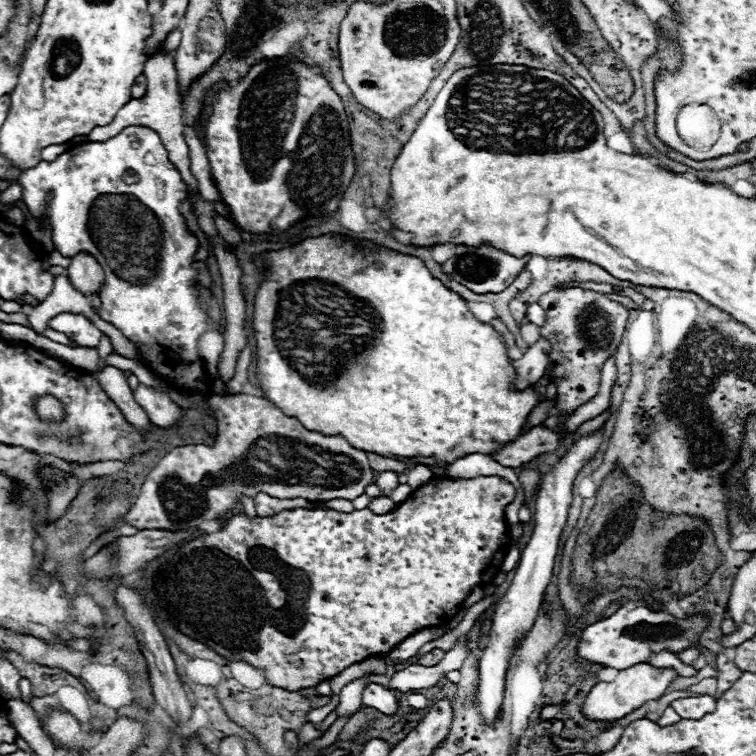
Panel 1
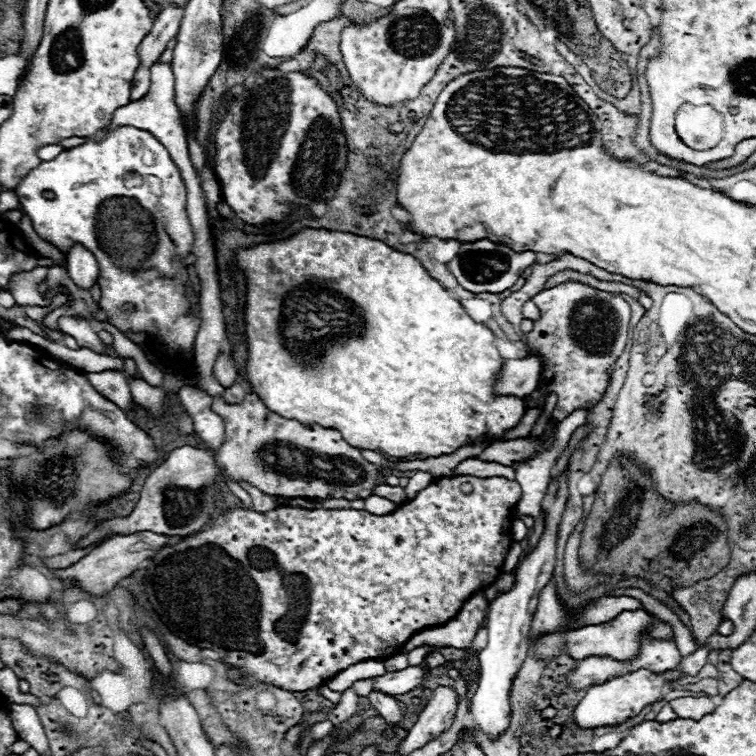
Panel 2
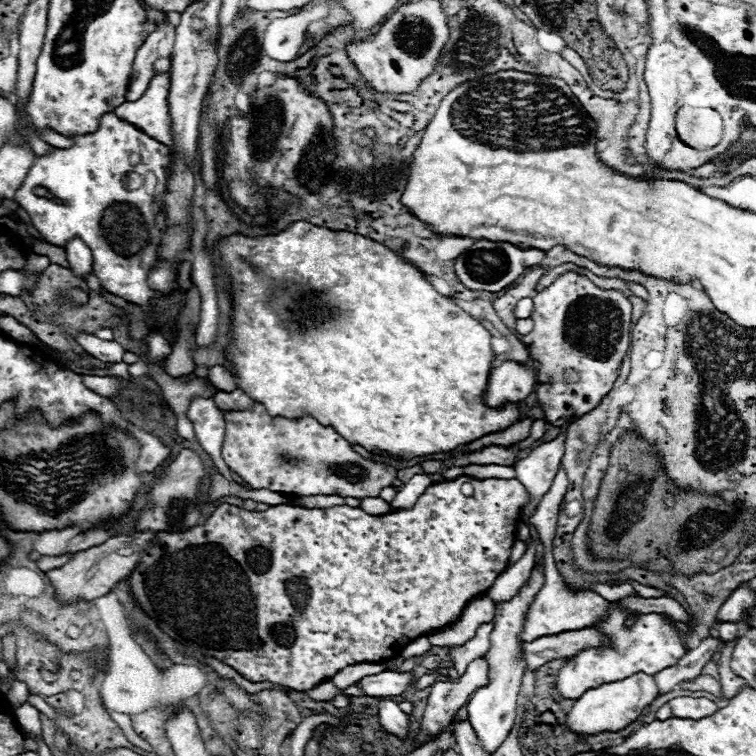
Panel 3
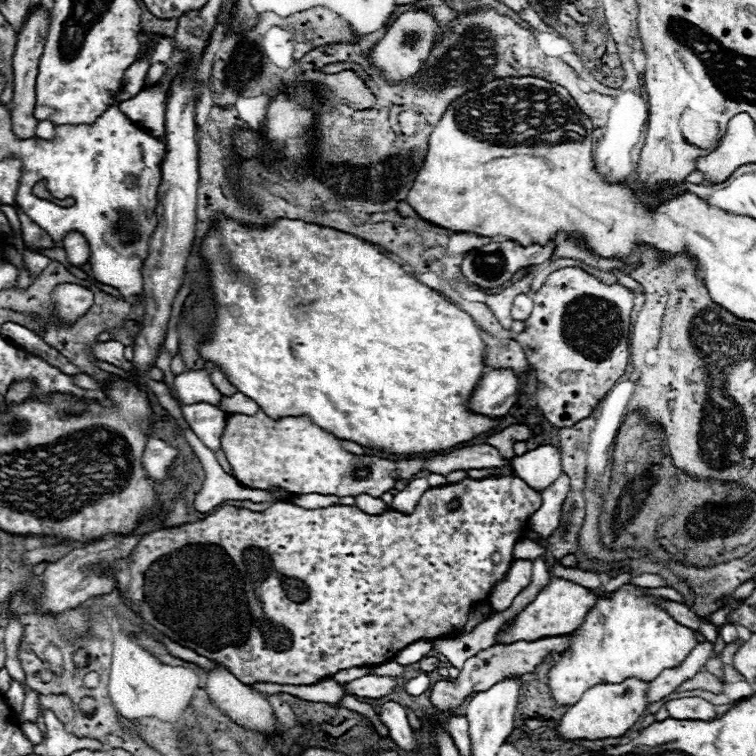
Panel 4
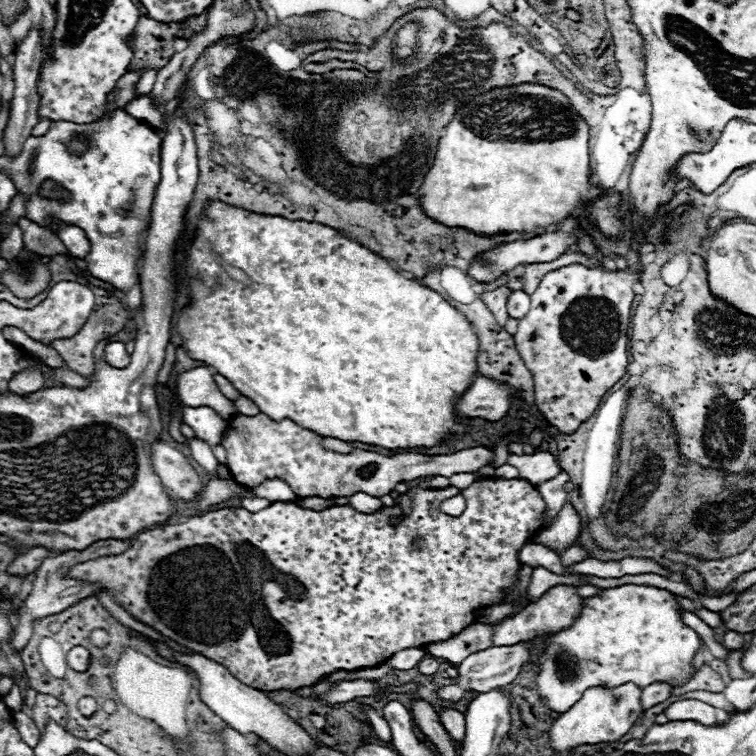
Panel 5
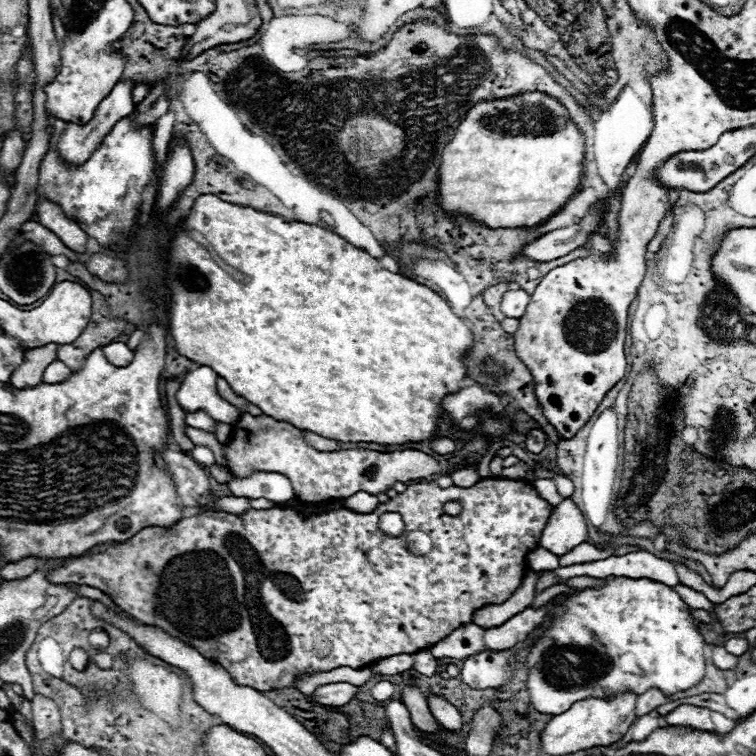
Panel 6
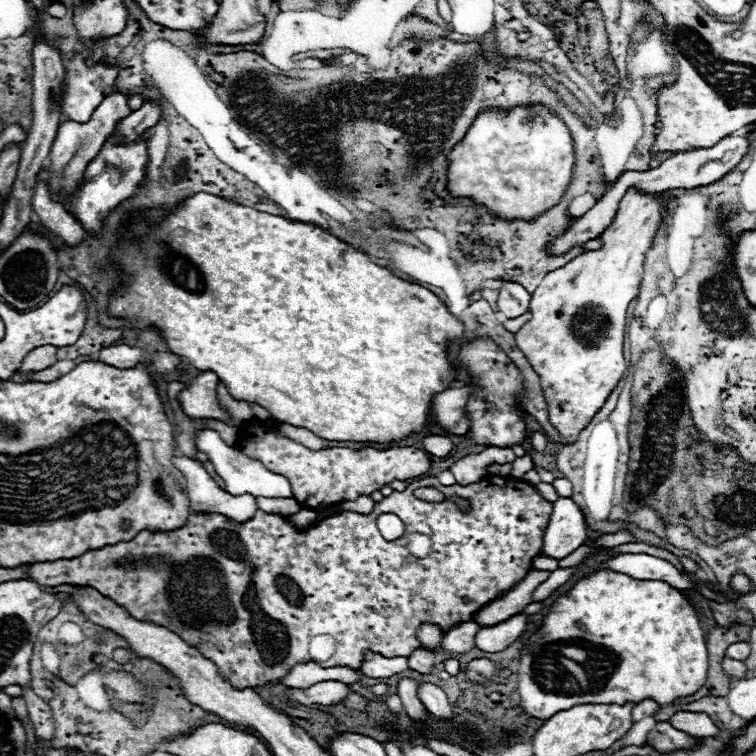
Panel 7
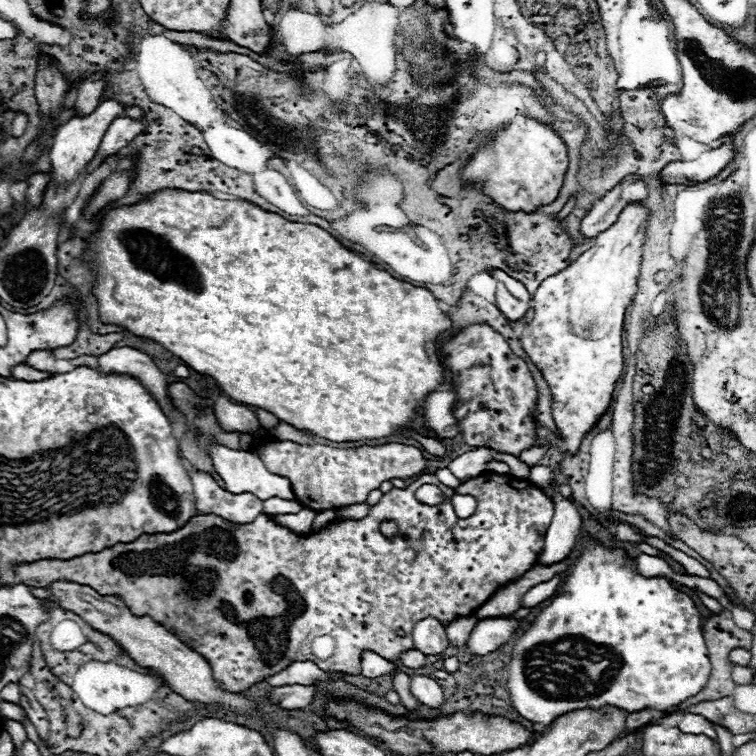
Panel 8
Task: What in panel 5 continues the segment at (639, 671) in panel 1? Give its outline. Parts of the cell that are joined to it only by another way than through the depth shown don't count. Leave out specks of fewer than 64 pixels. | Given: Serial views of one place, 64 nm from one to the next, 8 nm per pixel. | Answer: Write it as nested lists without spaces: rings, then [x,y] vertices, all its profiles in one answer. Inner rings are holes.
[[[624,684],[618,688],[586,690],[584,696],[570,710],[566,710],[564,714],[560,714],[554,720],[552,728],[548,730],[550,748],[554,748],[556,752],[568,752],[568,750],[582,746],[582,744],[620,740],[632,728],[632,724],[642,716],[640,694],[642,694],[642,690],[634,684]]]

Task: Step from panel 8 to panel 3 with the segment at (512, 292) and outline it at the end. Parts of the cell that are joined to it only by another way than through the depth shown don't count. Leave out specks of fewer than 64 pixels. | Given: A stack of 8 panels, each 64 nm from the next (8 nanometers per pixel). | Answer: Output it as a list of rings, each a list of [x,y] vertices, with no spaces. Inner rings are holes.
[[[522,298],[522,300],[518,300],[518,304],[514,308],[514,314],[516,314],[516,318],[530,318],[532,310],[534,310],[532,298]]]

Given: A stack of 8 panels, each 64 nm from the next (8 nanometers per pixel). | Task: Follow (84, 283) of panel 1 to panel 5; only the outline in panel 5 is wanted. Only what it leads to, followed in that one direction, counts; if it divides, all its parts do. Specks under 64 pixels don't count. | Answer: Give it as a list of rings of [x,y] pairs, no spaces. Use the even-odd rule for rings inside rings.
[[[60,226],[56,234],[72,256],[84,258],[90,252],[90,242],[88,242],[82,228],[78,228],[78,226]]]

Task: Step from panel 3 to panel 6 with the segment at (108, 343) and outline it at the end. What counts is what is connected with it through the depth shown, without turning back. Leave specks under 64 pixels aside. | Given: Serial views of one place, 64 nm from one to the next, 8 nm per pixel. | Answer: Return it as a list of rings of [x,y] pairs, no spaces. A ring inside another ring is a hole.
[[[112,342],[102,348],[106,360],[114,366],[128,366],[134,360],[134,350],[130,350],[124,342]]]

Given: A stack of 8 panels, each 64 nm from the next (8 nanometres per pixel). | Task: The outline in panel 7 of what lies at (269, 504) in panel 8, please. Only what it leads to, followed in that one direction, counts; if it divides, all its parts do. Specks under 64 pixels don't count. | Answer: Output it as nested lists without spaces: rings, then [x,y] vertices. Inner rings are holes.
[[[260,498],[258,506],[262,512],[282,514],[282,516],[290,516],[302,510],[302,504],[295,498]]]

